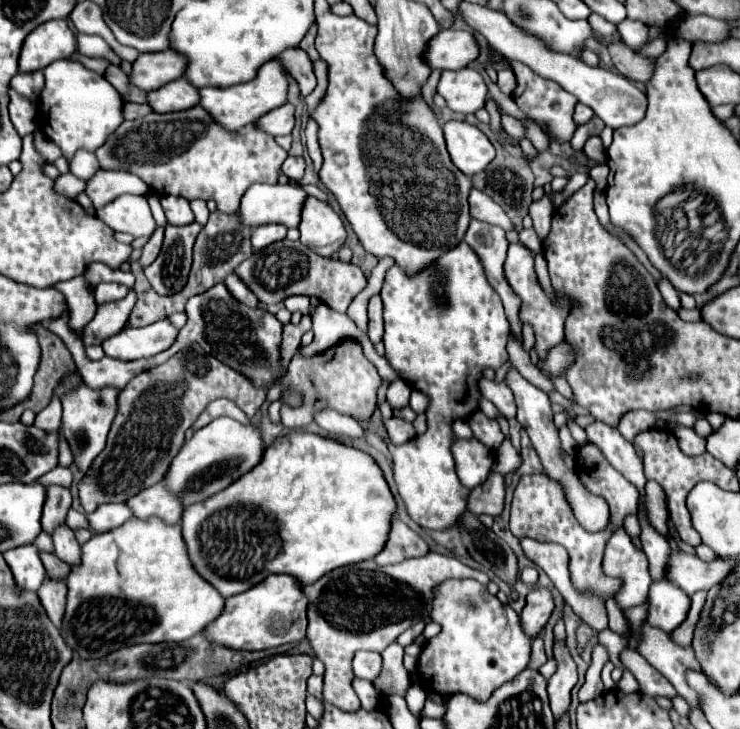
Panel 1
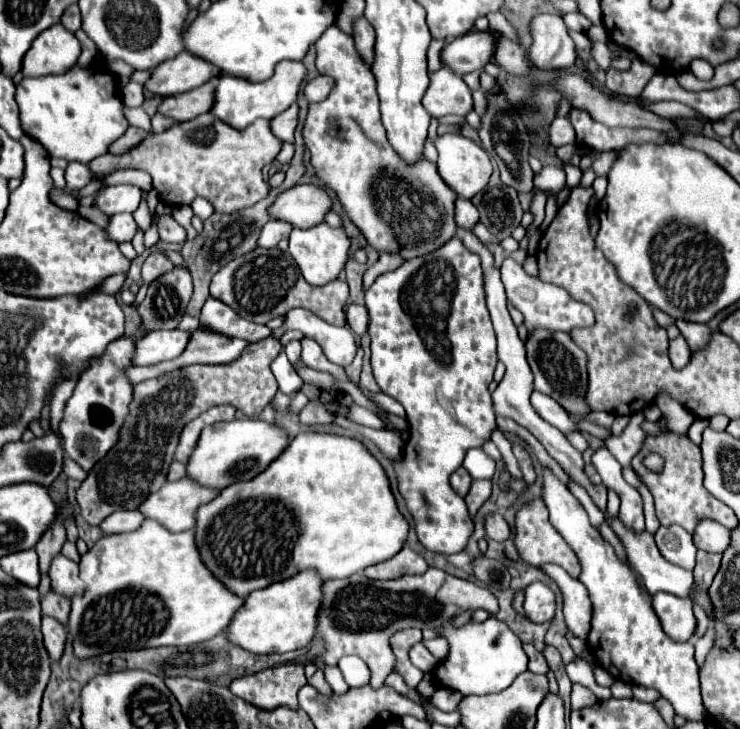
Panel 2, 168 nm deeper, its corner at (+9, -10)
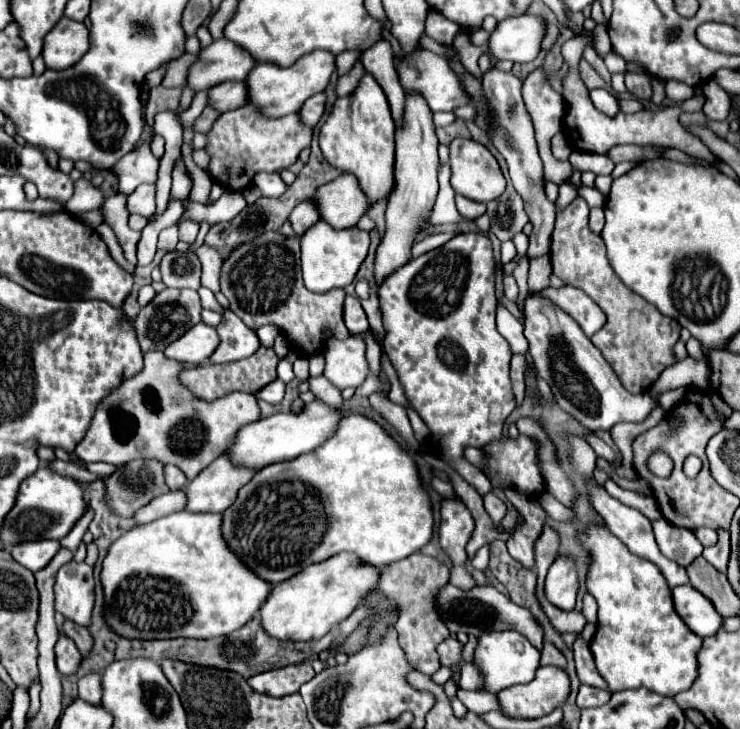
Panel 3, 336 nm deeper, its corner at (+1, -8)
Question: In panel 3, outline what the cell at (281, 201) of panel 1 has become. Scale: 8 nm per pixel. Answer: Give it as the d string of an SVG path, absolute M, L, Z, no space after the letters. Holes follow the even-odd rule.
M345 173L331 183L321 185L315 191L315 197L321 219L335 229L355 227L359 219L367 213L367 209L373 205L351 173Z

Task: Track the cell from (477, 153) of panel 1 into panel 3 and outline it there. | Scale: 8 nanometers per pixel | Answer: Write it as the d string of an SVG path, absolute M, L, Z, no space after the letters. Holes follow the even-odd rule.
M453 139L451 145L451 171L453 171L453 177L451 177L451 185L453 189L471 199L471 201L477 201L477 203L489 203L497 197L501 197L501 193L505 191L505 177L499 169L499 163L497 159L489 153L489 149L473 139Z

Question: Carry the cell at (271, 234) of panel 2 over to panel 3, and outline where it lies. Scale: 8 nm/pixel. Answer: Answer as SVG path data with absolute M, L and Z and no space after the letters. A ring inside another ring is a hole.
M309 199L309 201L299 203L299 205L291 211L289 219L291 219L293 231L295 231L297 235L301 235L301 233L305 233L305 229L309 229L311 225L315 225L315 223L321 219L321 215L317 213L317 203L315 203L313 199Z

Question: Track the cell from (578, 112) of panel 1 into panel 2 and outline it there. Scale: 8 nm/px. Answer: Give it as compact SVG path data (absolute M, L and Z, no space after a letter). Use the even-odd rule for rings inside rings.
M555 117L555 121L549 127L549 141L553 147L575 143L575 131L573 125L569 123L569 117Z

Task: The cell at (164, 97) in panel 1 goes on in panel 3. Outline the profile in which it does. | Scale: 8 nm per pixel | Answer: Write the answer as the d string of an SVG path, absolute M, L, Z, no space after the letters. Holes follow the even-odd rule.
M225 81L209 89L209 105L221 113L243 107L245 103L249 103L249 97L245 93L243 81Z

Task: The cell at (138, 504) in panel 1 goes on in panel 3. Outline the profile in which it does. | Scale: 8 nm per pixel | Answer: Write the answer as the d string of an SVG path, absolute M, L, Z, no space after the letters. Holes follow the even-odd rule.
M229 455L217 457L203 469L185 489L187 511L195 513L221 513L233 505L241 485L247 485L257 471L235 465Z

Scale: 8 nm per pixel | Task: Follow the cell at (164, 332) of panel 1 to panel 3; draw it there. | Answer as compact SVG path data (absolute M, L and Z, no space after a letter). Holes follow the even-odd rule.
M199 323L193 329L189 329L189 333L173 341L165 349L165 355L175 361L199 365L213 355L213 349L217 349L217 345L219 345L217 331L205 323Z

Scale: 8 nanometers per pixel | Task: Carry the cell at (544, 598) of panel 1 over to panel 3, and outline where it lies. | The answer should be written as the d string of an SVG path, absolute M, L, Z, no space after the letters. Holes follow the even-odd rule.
M559 555L547 573L545 581L547 599L563 611L573 611L577 591L579 591L579 571L575 559L571 555Z

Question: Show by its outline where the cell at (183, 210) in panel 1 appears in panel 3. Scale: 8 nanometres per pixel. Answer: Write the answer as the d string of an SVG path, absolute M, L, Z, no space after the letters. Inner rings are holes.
M185 219L179 223L179 239L193 245L195 243L195 237L197 237L197 231L199 231L199 223L191 221L191 219Z

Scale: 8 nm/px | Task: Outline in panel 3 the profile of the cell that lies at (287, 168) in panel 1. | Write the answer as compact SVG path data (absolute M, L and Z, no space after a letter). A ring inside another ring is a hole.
M257 173L257 177L253 177L253 185L259 187L265 197L279 197L287 189L279 173Z

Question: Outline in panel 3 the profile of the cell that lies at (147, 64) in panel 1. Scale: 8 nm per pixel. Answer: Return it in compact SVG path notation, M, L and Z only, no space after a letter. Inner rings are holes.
M217 39L209 47L199 53L199 61L189 69L189 83L193 91L203 91L221 81L213 79L233 79L245 81L249 69L253 69L257 61L239 45L229 39Z

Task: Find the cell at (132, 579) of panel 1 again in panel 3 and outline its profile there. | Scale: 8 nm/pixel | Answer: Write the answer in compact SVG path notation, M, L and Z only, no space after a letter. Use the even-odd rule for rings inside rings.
M177 511L121 535L103 559L105 619L127 639L211 639L243 627L269 597L269 581L249 573L221 539L219 513Z

